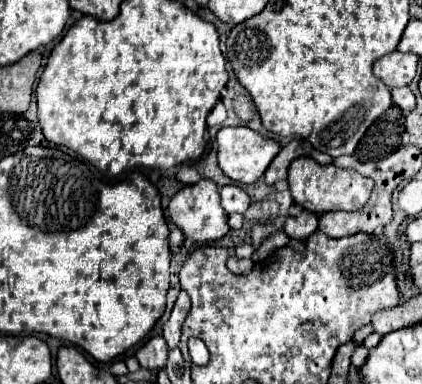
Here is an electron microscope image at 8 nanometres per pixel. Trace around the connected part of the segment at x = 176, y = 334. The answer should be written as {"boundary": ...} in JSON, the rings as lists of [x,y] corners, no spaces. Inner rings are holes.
{"boundary":[[[181,291],[179,297],[177,297],[177,303],[175,303],[175,307],[173,307],[173,311],[171,311],[169,319],[167,319],[167,323],[163,325],[163,337],[165,337],[167,345],[169,345],[169,349],[177,347],[179,337],[181,337],[181,325],[183,325],[185,317],[187,317],[189,309],[191,309],[189,295],[185,291]]]}

